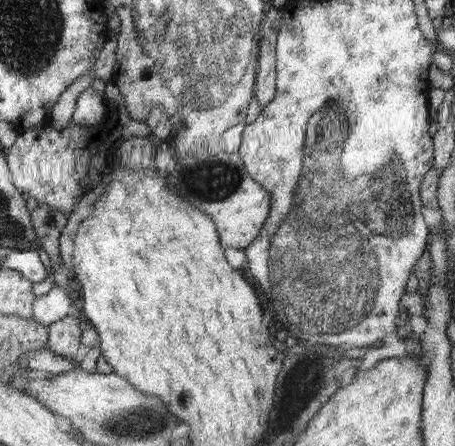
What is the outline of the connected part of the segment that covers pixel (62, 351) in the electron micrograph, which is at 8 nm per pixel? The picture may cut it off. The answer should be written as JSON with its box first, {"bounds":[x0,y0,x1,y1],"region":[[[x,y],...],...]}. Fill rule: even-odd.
{"bounds":[46,314,82,359],"region":[[[70,314],[54,323],[49,330],[48,344],[46,347],[52,353],[73,359],[80,349],[82,335],[81,319],[76,314]]]}

